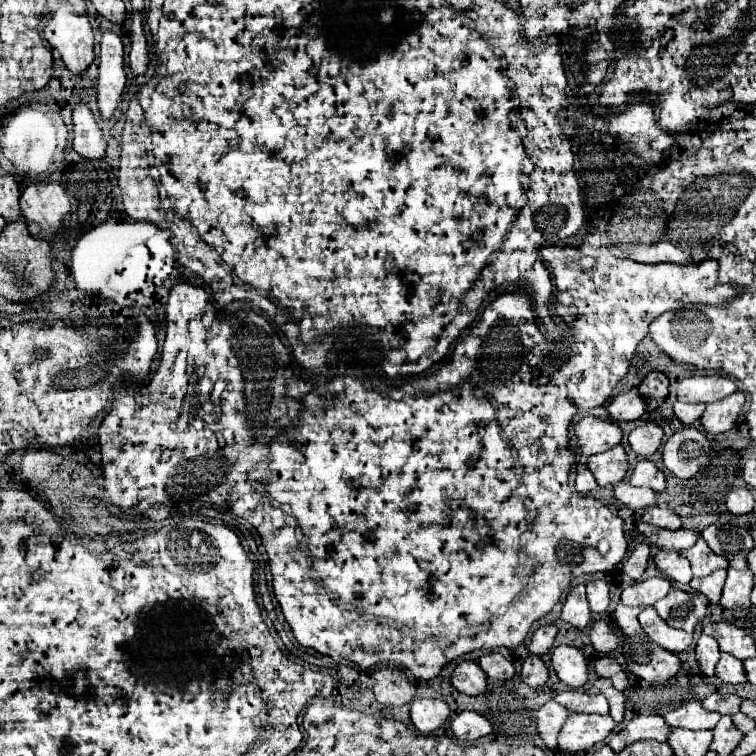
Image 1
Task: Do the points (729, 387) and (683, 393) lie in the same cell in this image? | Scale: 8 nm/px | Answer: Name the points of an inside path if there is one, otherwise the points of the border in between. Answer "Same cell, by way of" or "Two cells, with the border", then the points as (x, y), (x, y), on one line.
Same cell, by way of (705, 388)

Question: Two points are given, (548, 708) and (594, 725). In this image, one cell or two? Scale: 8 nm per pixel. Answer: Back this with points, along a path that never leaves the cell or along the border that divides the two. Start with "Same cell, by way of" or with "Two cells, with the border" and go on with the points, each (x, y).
Two cells, with the border (558, 749), (557, 738), (559, 732), (561, 731), (561, 728), (563, 727), (563, 724), (567, 721), (567, 718), (569, 717), (570, 713)

